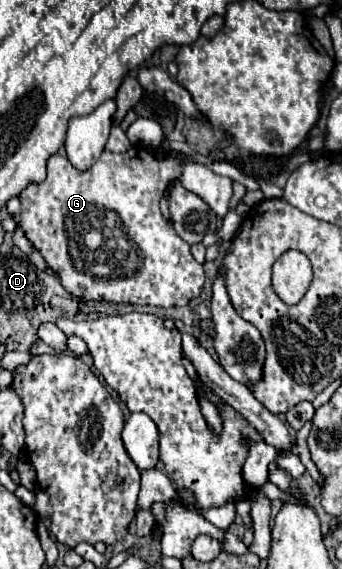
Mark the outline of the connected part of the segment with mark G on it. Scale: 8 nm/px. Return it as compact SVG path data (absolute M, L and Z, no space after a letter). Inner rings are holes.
M132 146L122 154L102 152L100 160L88 170L78 172L66 156L54 154L48 160L48 176L36 186L20 192L20 226L28 240L42 252L44 260L54 268L66 292L80 300L128 302L148 306L186 306L204 286L204 266L194 260L190 244L186 244L172 228L170 220L160 214L160 198L166 188L178 180L182 162L178 158L158 158L152 152ZM84 246L92 252L80 252Z

